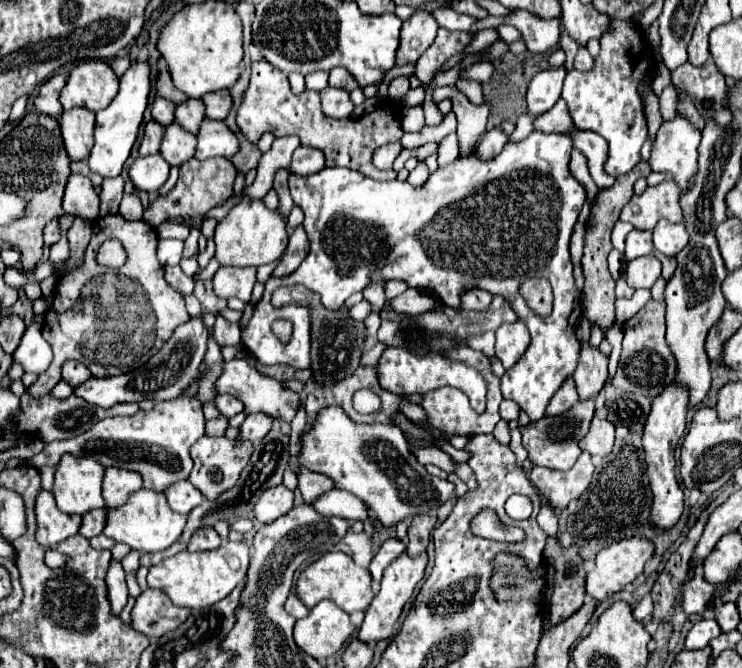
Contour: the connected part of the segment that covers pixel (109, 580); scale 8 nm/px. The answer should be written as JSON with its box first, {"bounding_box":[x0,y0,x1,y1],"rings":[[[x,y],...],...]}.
{"bounding_box":[106,560,128,616],"rings":[[[112,560],[110,568],[108,568],[108,576],[106,576],[106,584],[108,584],[108,600],[112,606],[112,614],[120,616],[120,612],[126,606],[128,600],[128,590],[126,590],[126,580],[124,580],[124,570],[122,564]]]}

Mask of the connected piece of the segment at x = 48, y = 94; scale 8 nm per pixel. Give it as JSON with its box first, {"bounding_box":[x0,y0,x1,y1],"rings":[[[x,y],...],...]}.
{"bounding_box":[34,74,66,118],"rings":[[[56,74],[56,76],[48,78],[40,86],[38,96],[34,98],[34,110],[40,112],[40,114],[58,118],[62,114],[62,104],[58,100],[58,94],[60,94],[60,90],[62,90],[64,84],[66,84],[66,76],[62,76],[62,74]]]}

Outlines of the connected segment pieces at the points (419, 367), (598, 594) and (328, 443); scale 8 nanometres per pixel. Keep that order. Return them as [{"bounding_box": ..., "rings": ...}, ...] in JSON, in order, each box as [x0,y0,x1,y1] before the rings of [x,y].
[{"bounding_box":[378,347,486,414],"rings":[[[387,347],[382,358],[378,360],[378,382],[384,390],[388,390],[396,396],[426,394],[426,392],[438,390],[442,386],[452,386],[452,388],[462,390],[470,398],[470,406],[478,414],[482,414],[486,408],[486,382],[478,374],[478,370],[464,366],[464,364],[458,364],[458,362],[450,362],[442,354],[430,354],[430,356],[422,356],[418,360],[418,356],[412,356],[406,348]]]},{"bounding_box":[586,538,654,602],"rings":[[[628,538],[628,540],[620,540],[620,542],[614,542],[614,544],[602,548],[596,554],[594,570],[590,570],[586,576],[586,594],[590,598],[602,602],[610,594],[620,592],[624,586],[632,584],[638,574],[642,574],[644,564],[652,558],[652,552],[654,552],[654,546],[642,538]]]},{"bounding_box":[300,406,456,528],"rings":[[[340,406],[320,410],[314,426],[302,436],[300,462],[312,472],[332,478],[338,490],[348,490],[366,502],[372,514],[378,516],[386,528],[396,526],[406,516],[422,514],[424,508],[440,508],[456,490],[452,482],[426,472],[426,468],[408,450],[406,438],[398,426],[356,424]]]}]

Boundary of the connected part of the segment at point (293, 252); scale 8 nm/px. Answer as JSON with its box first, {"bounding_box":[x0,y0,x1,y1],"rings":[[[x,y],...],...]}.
{"bounding_box":[272,226,310,278],"rings":[[[298,226],[298,228],[292,232],[290,244],[288,244],[288,248],[286,248],[280,264],[274,268],[272,274],[274,274],[276,278],[290,276],[290,274],[302,264],[302,260],[306,258],[308,246],[310,246],[310,240],[308,240],[308,236],[306,236],[306,230],[304,230],[302,226]]]}

